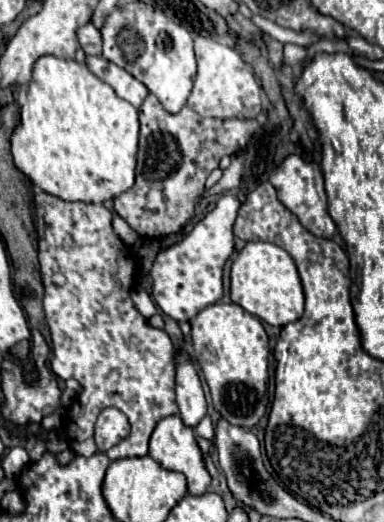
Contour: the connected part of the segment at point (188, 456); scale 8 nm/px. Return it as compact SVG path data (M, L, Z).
M168 415L156 425L156 429L150 437L150 457L154 461L158 461L164 469L184 473L188 479L188 493L192 493L192 495L202 495L206 491L206 487L210 485L210 473L206 469L202 451L198 447L196 433L192 427L182 423L180 415Z

